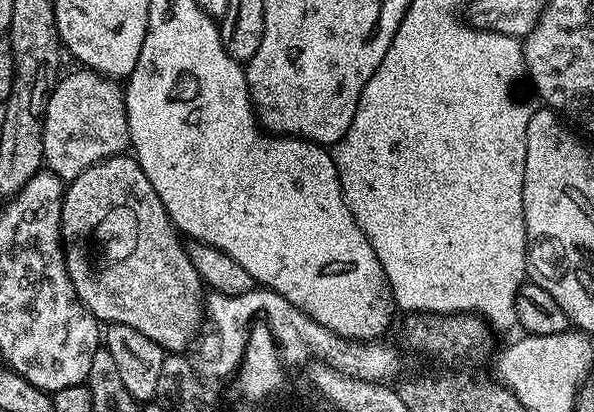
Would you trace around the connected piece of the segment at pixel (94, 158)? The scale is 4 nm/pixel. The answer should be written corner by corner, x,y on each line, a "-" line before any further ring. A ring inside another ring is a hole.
77,69
71,75
63,74
54,84
44,113
44,147
42,158
45,166
53,175
63,181
75,179
84,169
96,165
113,155
123,154
130,147
128,133
128,117
126,116
126,97
121,82
115,81
108,75
100,75
89,69

